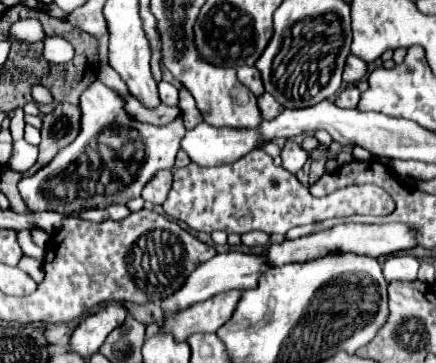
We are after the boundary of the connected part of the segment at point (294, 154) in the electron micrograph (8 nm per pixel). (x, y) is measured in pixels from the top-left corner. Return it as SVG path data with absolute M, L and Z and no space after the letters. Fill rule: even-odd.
M287 141L281 151L281 157L283 157L283 167L291 173L297 173L305 165L305 161L309 159L309 153L301 145L297 145L295 141Z

